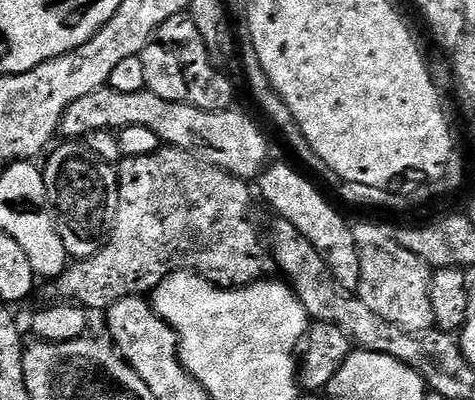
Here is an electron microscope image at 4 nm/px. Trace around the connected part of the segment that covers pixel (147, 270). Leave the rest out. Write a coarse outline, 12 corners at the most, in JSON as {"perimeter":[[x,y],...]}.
{"perimeter":[[182,148],[117,168],[117,226],[52,281],[104,313],[176,272],[275,265],[246,181]]}

